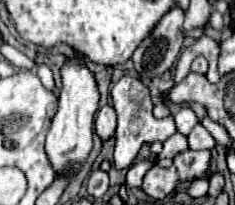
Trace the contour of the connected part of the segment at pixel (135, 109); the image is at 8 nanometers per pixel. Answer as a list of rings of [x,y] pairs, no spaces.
[[[124,74],[112,88],[112,102],[114,110],[118,114],[118,128],[116,128],[116,148],[114,148],[114,166],[116,168],[128,168],[132,160],[136,158],[142,144],[150,144],[154,140],[166,142],[172,134],[176,134],[174,120],[156,120],[152,116],[152,98],[150,88],[142,84],[138,76]]]

